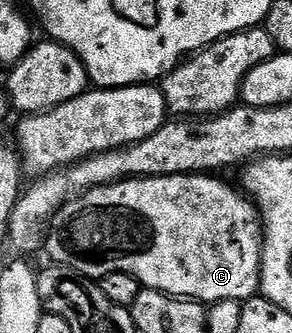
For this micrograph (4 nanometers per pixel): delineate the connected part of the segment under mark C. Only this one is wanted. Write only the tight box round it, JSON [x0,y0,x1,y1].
[46,172,264,304]

